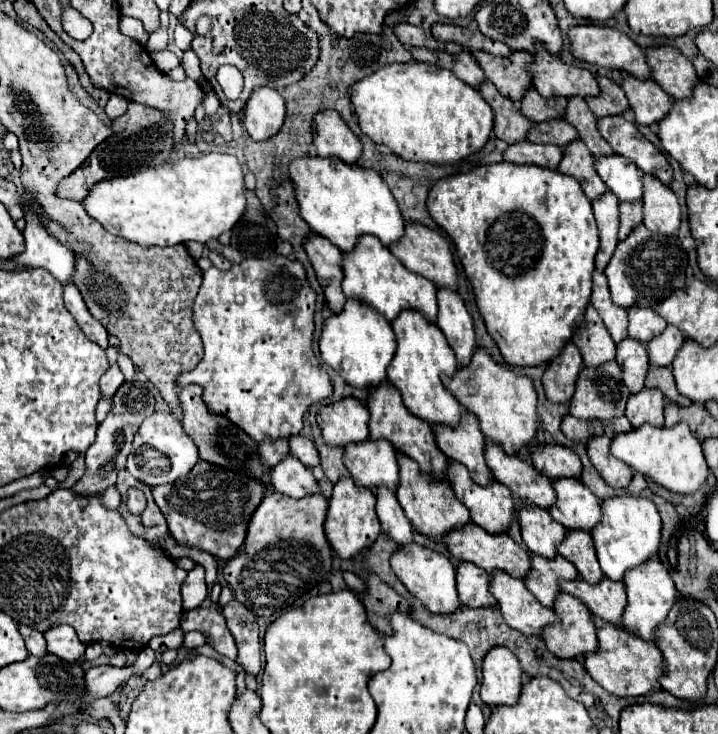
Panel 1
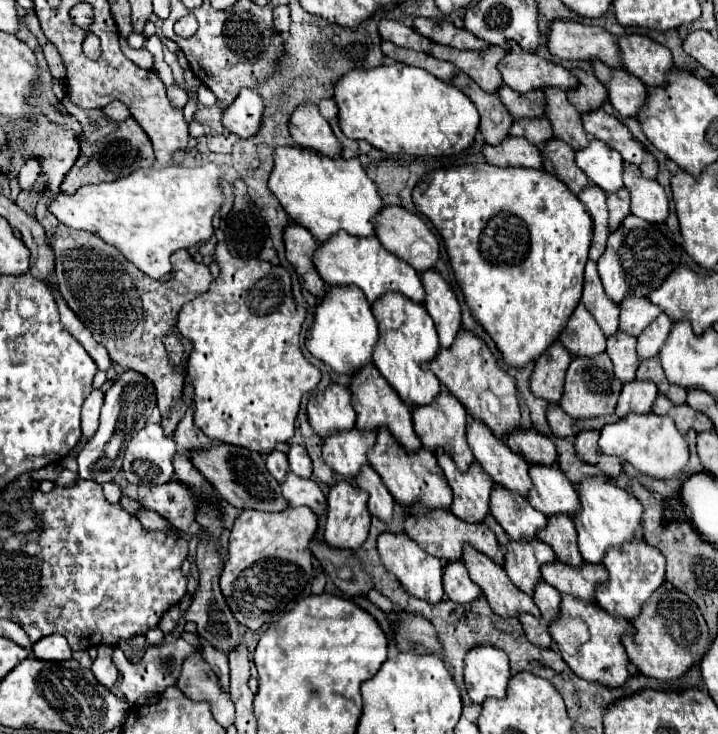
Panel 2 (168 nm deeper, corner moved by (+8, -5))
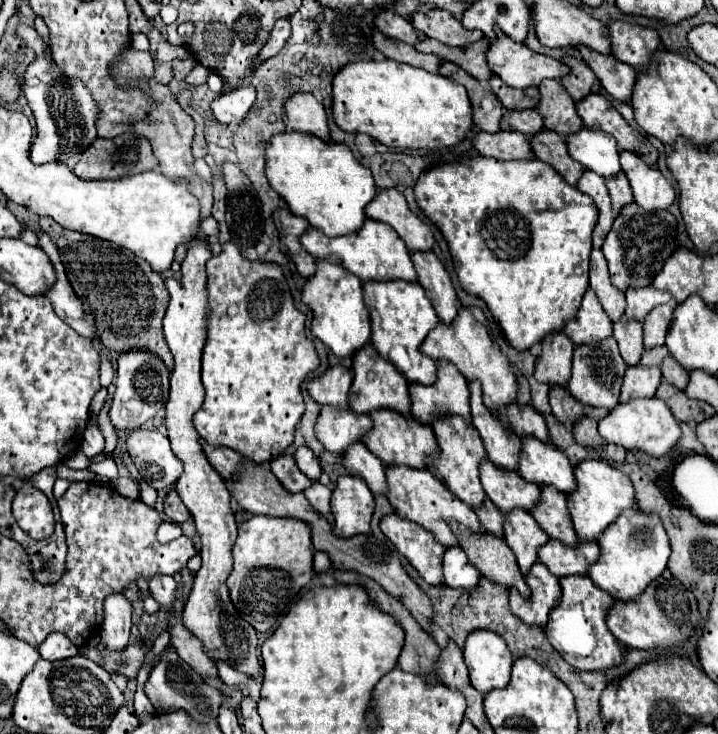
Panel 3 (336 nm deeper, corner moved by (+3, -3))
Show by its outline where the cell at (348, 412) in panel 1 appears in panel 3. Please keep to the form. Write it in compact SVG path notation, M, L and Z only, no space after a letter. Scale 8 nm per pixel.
M337 364L333 368L329 368L323 376L313 378L307 384L307 392L311 394L311 398L321 406L331 406L331 408L349 408L347 406L347 396L349 396L349 388L351 388L353 376L351 372Z

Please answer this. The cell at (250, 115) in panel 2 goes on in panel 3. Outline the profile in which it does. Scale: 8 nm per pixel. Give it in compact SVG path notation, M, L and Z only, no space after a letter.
M241 86L237 90L231 92L223 92L213 104L211 110L215 114L215 118L221 124L227 126L239 126L241 120L245 120L247 112L253 108L255 104L255 88L253 86Z

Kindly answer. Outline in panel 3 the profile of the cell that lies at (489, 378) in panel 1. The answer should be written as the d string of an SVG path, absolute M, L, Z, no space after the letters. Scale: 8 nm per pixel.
M461 306L457 318L451 324L439 322L433 332L421 344L421 352L433 360L447 360L457 366L457 370L469 380L479 380L483 386L483 402L489 410L497 410L517 402L517 380L511 372L507 356L491 340L487 332L487 318L479 308Z

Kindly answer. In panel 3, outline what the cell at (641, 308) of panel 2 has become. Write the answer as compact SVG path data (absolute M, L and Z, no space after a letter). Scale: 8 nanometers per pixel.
M645 286L645 288L629 288L625 292L627 296L627 308L625 308L625 316L629 316L631 320L639 320L643 322L645 316L659 304L667 304L671 300L669 292L661 292L655 290L653 286Z

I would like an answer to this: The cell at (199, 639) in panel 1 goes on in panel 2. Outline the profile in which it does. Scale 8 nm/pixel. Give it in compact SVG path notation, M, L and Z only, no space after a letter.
M174 638L174 640L164 640L162 644L158 646L148 646L146 648L146 654L142 656L140 662L130 662L124 652L118 648L114 652L114 662L116 662L116 668L122 672L122 684L120 684L120 690L122 694L126 696L128 704L130 706L140 706L148 700L154 700L156 696L162 696L162 692L170 686L176 686L178 678L180 678L180 670L182 670L182 662L188 654L192 654L194 648L184 640L184 638Z

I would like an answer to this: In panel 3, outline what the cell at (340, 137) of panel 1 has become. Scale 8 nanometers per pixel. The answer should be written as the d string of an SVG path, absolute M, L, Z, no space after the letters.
M303 92L293 94L285 102L285 114L287 114L287 126L291 126L293 130L309 132L325 142L331 142L325 108L319 100L315 100L313 94Z

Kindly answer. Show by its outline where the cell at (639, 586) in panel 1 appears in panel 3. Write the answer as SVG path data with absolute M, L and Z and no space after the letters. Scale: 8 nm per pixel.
M625 510L601 536L599 536L601 558L589 568L589 578L595 586L611 594L615 600L629 602L639 598L645 588L663 574L671 554L669 538L661 526L659 516L643 514L639 510Z

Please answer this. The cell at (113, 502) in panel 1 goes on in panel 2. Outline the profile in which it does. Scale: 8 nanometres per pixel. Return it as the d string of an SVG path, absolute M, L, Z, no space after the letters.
M106 482L106 484L102 484L102 488L104 488L104 496L108 498L108 502L120 502L120 498L122 498L122 488L116 484L116 482Z

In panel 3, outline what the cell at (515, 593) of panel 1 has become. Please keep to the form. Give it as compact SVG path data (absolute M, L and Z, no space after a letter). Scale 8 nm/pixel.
M457 522L449 524L455 538L459 540L459 546L465 550L469 562L481 572L481 576L493 580L495 584L505 586L507 590L517 588L519 594L529 600L531 596L529 586L525 584L525 578L515 562L515 556L503 538L495 538L487 532L473 534L469 528Z

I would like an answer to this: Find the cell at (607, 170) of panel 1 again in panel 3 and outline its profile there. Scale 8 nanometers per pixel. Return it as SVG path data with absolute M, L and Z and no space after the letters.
M583 128L581 132L577 132L577 136L567 138L567 146L573 160L603 178L613 178L621 172L617 142L613 140L613 136L601 130Z

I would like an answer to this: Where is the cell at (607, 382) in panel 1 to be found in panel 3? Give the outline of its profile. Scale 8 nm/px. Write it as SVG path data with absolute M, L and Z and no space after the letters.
M605 338L593 344L581 344L575 348L575 354L573 354L573 374L567 384L567 390L577 402L585 406L611 410L619 404L619 390L621 390L621 380L625 376L625 370L627 370L627 364L619 356L615 338Z

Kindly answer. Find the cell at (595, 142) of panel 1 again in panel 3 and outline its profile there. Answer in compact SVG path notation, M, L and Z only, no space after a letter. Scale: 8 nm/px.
M543 80L539 84L541 100L539 100L539 114L545 118L545 128L569 136L577 134L583 128L583 120L575 110L573 98L565 92L559 80Z

